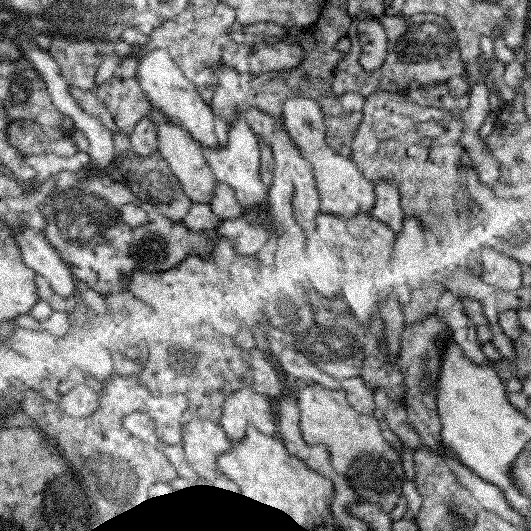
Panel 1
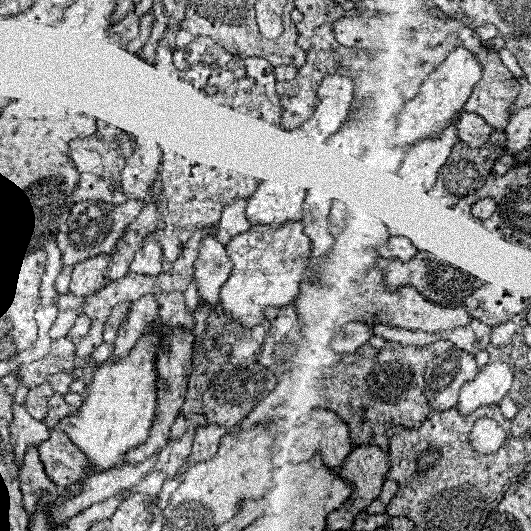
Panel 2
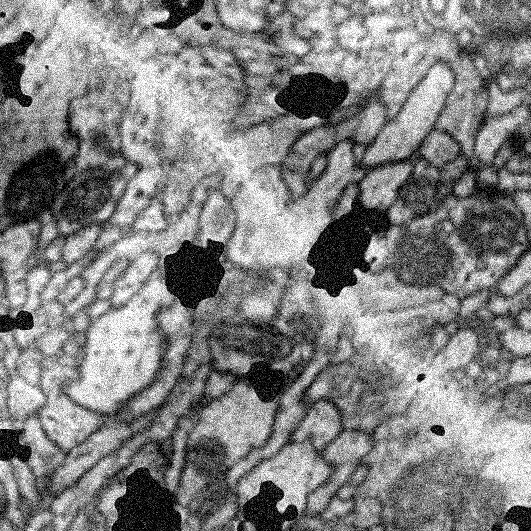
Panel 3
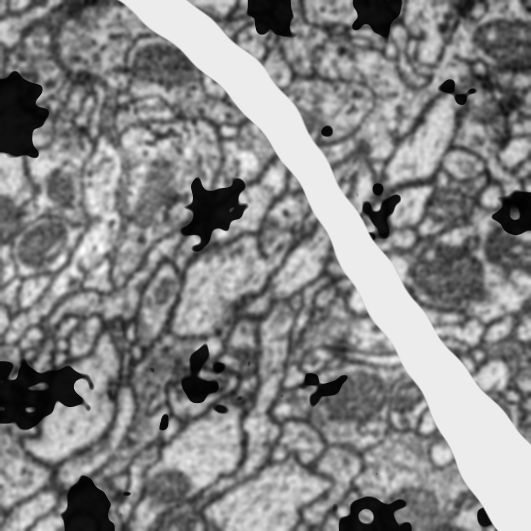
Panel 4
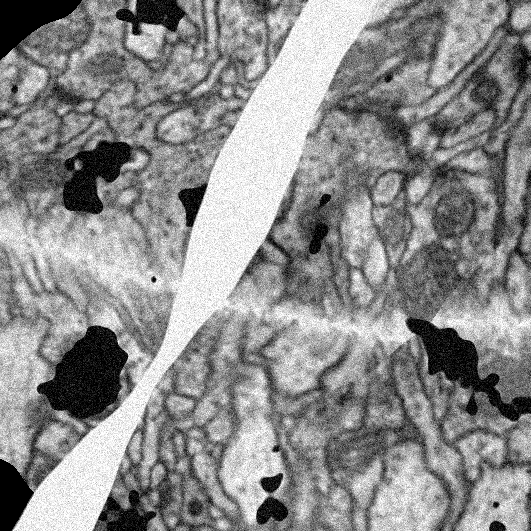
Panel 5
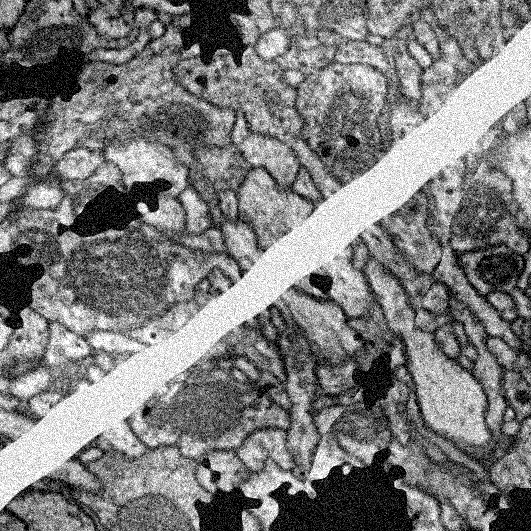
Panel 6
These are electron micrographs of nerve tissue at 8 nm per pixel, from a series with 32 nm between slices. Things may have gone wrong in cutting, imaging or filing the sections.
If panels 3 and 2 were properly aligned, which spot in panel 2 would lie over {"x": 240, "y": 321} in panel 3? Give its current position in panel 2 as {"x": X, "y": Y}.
{"x": 229, "y": 369}

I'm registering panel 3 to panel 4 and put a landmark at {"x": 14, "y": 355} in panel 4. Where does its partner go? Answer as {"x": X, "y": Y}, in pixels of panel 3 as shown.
{"x": 54, "y": 310}

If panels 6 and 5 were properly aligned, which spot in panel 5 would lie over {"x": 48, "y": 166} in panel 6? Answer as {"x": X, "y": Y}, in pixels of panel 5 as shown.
{"x": 405, "y": 168}

